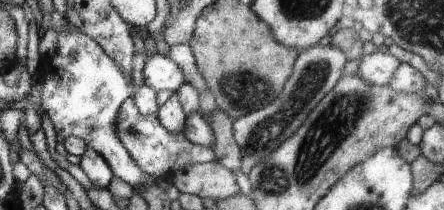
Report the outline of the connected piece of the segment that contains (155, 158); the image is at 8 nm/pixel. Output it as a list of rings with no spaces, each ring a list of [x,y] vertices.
[[[129,98],[119,111],[118,121],[119,139],[130,153],[132,160],[142,168],[146,175],[158,180],[159,178],[170,178],[176,171],[183,166],[192,166],[214,162],[215,152],[212,148],[204,148],[202,145],[194,144],[184,131],[172,133],[160,124],[159,117],[156,115],[143,115],[136,108],[135,101]]]

